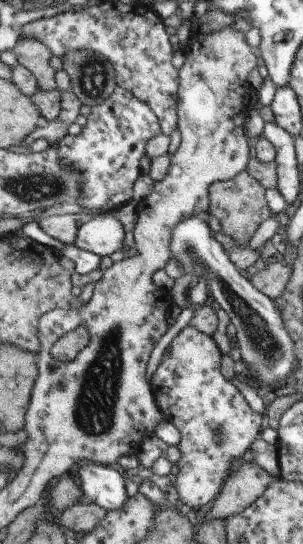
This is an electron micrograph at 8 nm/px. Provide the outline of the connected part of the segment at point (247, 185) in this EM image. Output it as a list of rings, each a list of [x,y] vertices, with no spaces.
[[[247,170],[240,172],[232,180],[212,183],[210,202],[208,213],[219,220],[223,239],[232,238],[234,244],[243,247],[248,246],[260,224],[273,214],[267,204],[265,186],[262,186]]]

